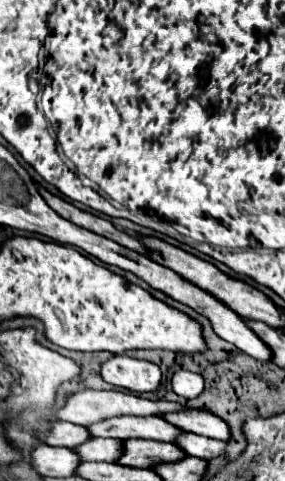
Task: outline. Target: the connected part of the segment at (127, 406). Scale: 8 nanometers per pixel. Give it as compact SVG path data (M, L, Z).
M82 390L74 396L68 398L66 406L56 412L60 420L72 422L72 424L82 424L90 426L100 420L108 418L118 418L118 416L162 416L162 414L174 414L174 412L186 412L192 410L188 406L182 406L178 402L168 402L168 400L148 400L136 394L124 394L124 392L100 392L100 390Z

